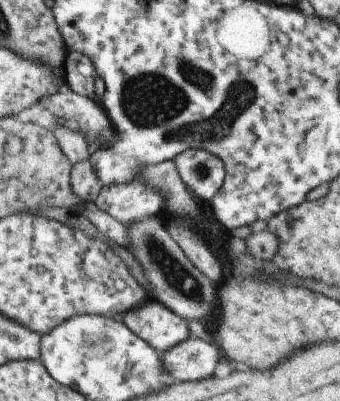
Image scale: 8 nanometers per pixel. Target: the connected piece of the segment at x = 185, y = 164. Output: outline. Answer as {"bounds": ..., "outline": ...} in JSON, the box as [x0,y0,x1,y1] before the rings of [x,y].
{"bounds":[173,149,226,203],"outline":[[[187,149],[173,161],[185,187],[197,201],[210,203],[223,186],[226,171],[223,161],[205,149]]]}

